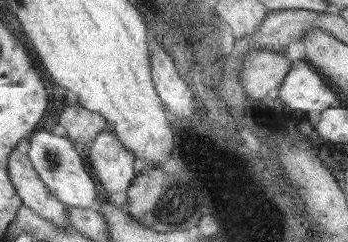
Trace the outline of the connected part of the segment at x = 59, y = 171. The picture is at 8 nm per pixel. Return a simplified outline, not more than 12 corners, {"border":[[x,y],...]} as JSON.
{"border":[[38,129],[30,159],[68,207],[96,209],[98,181],[68,137]]}

